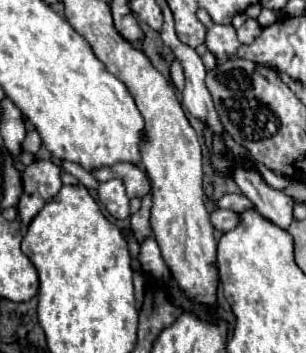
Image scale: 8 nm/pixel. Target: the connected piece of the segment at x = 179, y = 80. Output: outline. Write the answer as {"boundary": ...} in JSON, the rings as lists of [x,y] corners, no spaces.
{"boundary":[[[179,62],[171,64],[171,80],[177,86],[177,90],[183,90],[183,86],[185,86],[185,74],[183,74],[183,66]]]}

